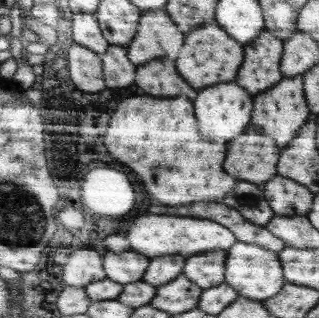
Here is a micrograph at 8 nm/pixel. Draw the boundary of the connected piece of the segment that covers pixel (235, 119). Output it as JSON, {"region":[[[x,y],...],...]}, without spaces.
{"region":[[[235,81],[215,84],[197,91],[195,112],[199,112],[199,128],[203,128],[203,136],[207,136],[207,140],[231,140],[241,136],[251,122],[253,95]]]}

